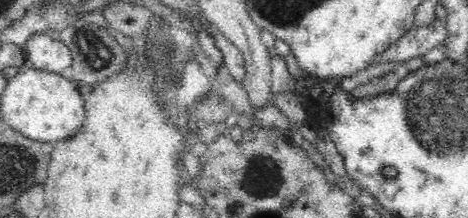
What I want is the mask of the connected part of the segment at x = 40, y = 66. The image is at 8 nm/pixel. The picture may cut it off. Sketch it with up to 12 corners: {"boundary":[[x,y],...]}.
{"boundary":[[49,34],[23,48],[35,69],[60,74],[72,67],[70,49]]}

